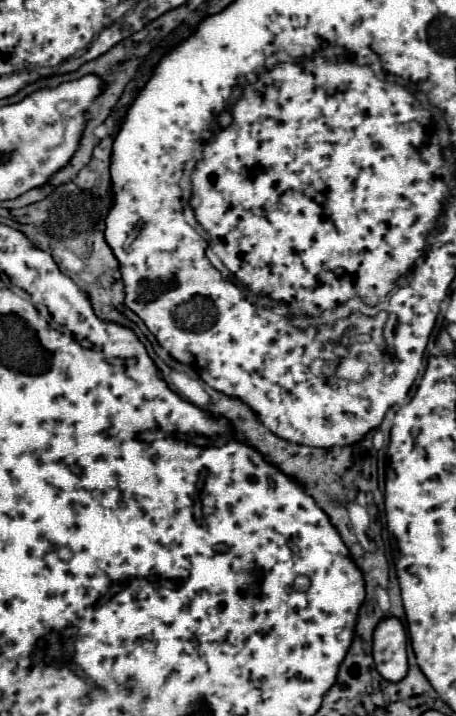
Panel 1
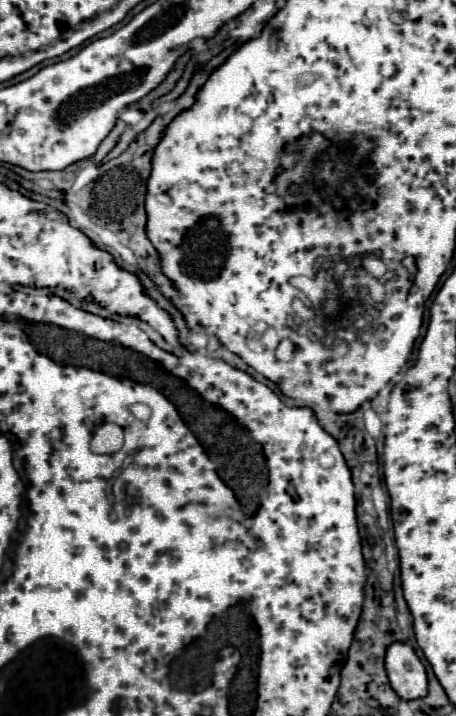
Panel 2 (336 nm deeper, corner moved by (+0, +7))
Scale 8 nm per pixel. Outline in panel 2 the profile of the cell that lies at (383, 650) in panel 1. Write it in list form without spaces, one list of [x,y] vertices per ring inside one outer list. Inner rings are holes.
[[[403,642],[391,644],[387,650],[385,668],[393,690],[403,700],[417,700],[427,696],[429,680],[425,674],[425,666],[421,664],[411,646]]]

